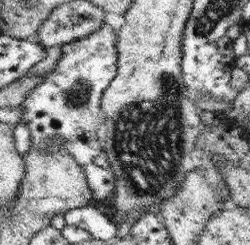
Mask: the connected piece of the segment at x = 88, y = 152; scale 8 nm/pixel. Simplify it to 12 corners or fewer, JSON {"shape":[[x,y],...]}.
{"shape":[[110,24],[64,46],[22,121],[40,150],[59,142],[113,198],[103,96],[118,73]]}

